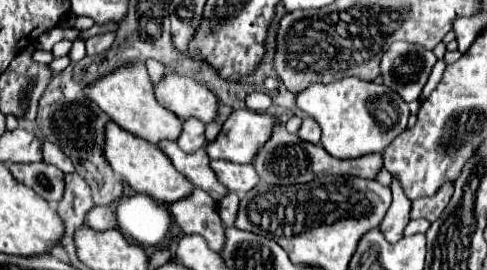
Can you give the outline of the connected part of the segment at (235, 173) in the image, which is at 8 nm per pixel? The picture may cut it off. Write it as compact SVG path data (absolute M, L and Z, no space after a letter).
M211 160L211 168L215 170L217 178L231 190L239 194L247 194L259 182L259 176L253 164L235 164L229 160Z

